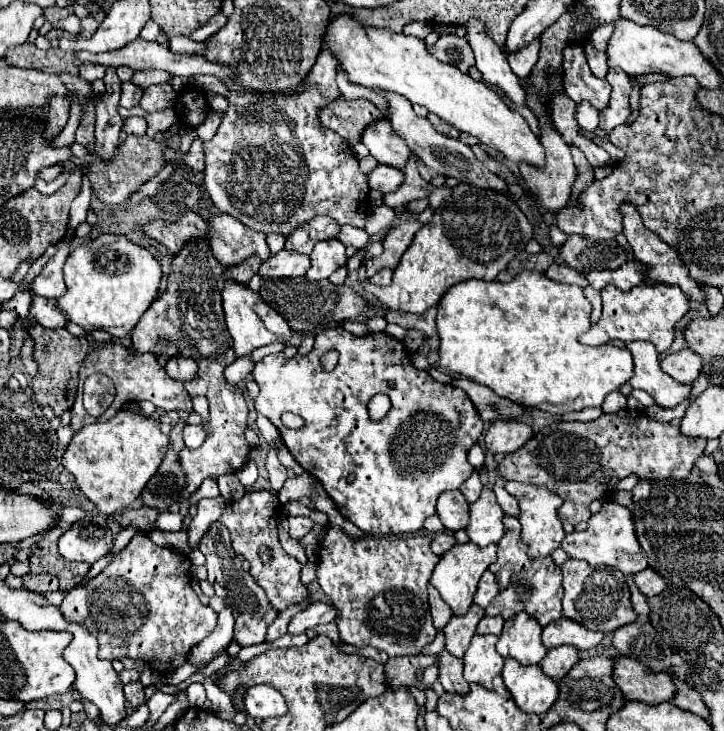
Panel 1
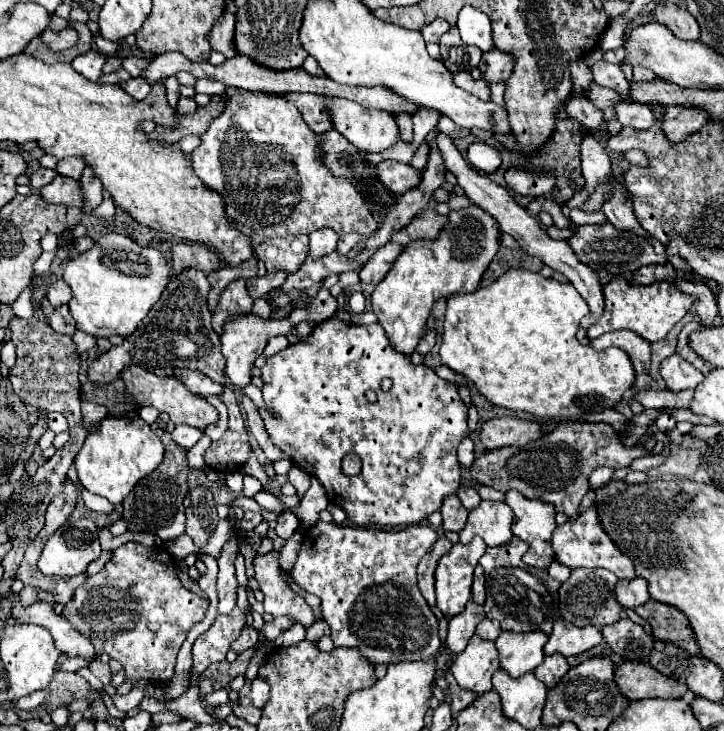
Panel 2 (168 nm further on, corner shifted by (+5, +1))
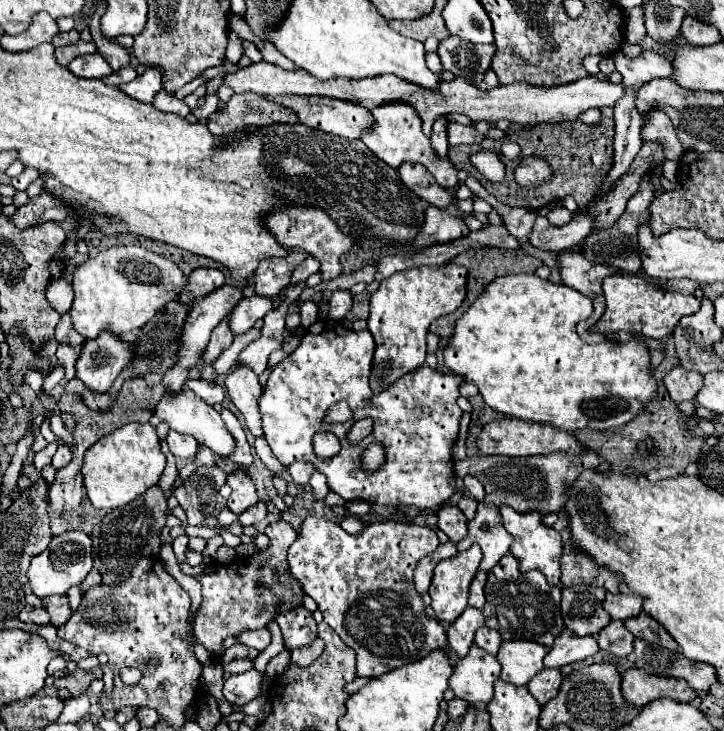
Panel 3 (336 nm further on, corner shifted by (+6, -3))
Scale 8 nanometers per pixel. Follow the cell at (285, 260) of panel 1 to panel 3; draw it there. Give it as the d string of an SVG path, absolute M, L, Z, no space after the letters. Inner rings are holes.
M253 294L249 298L239 300L237 306L231 312L231 330L233 330L233 334L247 332L271 308L273 308L273 298L259 298L259 294Z

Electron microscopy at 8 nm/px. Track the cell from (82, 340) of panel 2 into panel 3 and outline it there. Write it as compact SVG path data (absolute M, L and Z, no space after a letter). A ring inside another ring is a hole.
M59 344L57 348L57 362L65 368L65 380L71 380L75 378L75 360L79 358L79 350L83 346L65 346L65 344Z

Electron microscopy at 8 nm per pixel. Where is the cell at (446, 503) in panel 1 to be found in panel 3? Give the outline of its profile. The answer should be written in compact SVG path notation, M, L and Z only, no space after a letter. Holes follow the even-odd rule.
M445 504L437 512L437 516L439 516L437 526L449 536L451 542L459 542L467 534L467 518L463 516L463 512L457 506Z

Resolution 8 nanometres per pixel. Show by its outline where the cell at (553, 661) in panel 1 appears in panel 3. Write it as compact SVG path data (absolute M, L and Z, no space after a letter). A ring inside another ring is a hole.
M543 668L539 674L535 674L535 678L531 678L531 682L527 684L529 692L537 698L537 702L541 706L545 706L551 698L557 696L561 686L561 674L557 668Z

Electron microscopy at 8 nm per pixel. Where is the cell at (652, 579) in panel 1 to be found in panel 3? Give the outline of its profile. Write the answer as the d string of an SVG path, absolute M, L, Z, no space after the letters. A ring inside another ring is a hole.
M607 594L603 608L609 612L609 616L613 620L625 620L629 616L637 616L641 612L641 604L643 600L639 598L639 594Z

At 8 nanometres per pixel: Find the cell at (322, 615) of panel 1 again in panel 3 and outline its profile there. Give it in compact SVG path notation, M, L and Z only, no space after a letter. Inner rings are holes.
M263 628L263 630L245 630L245 632L239 634L239 642L263 652L271 644L271 632L267 628Z

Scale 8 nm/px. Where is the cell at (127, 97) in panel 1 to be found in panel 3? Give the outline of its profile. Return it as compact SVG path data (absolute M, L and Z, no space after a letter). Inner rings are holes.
M145 70L141 76L137 76L129 84L119 86L127 96L139 100L139 102L153 102L153 96L161 90L161 74L157 70Z

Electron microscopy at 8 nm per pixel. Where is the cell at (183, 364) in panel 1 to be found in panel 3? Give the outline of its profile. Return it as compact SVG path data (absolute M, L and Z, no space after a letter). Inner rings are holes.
M201 378L201 380L189 380L187 386L189 386L205 404L209 404L209 406L221 404L223 398L225 398L225 390L223 390L215 380L211 380L211 382L207 382L207 380L203 380L203 378Z

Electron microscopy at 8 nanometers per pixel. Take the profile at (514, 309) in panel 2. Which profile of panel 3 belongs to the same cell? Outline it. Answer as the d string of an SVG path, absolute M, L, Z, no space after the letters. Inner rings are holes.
M537 274L499 276L455 322L455 332L443 350L445 366L449 372L463 376L465 382L473 382L483 400L505 416L551 424L567 432L625 426L645 408L645 402L653 400L657 394L649 352L641 340L585 344L575 332L575 324L589 318L591 312L593 302L565 284L541 280Z

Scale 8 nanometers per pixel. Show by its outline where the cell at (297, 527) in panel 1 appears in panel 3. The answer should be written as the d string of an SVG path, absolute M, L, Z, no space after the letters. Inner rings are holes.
M285 520L273 522L267 526L265 534L269 536L269 550L258 551L249 558L249 566L231 564L231 566L217 566L215 572L201 576L203 584L203 602L199 616L195 618L195 638L205 650L211 654L211 658L219 660L223 650L223 640L227 636L239 634L245 628L265 628L273 618L277 610L285 610L289 606L301 604L301 586L299 582L287 572L287 548L295 542L297 532L293 526ZM257 582L263 584L263 590L257 592Z

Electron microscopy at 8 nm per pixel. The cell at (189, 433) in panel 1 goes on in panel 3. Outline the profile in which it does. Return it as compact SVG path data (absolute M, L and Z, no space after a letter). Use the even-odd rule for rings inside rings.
M169 430L167 434L167 444L169 444L169 450L181 460L193 460L197 454L197 446L199 446L199 442L193 436L179 434L173 430Z

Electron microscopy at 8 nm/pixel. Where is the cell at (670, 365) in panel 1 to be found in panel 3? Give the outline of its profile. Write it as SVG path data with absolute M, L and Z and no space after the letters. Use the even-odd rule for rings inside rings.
M675 366L665 378L665 388L673 402L695 400L697 392L703 388L703 376L699 372L687 372L683 366Z

